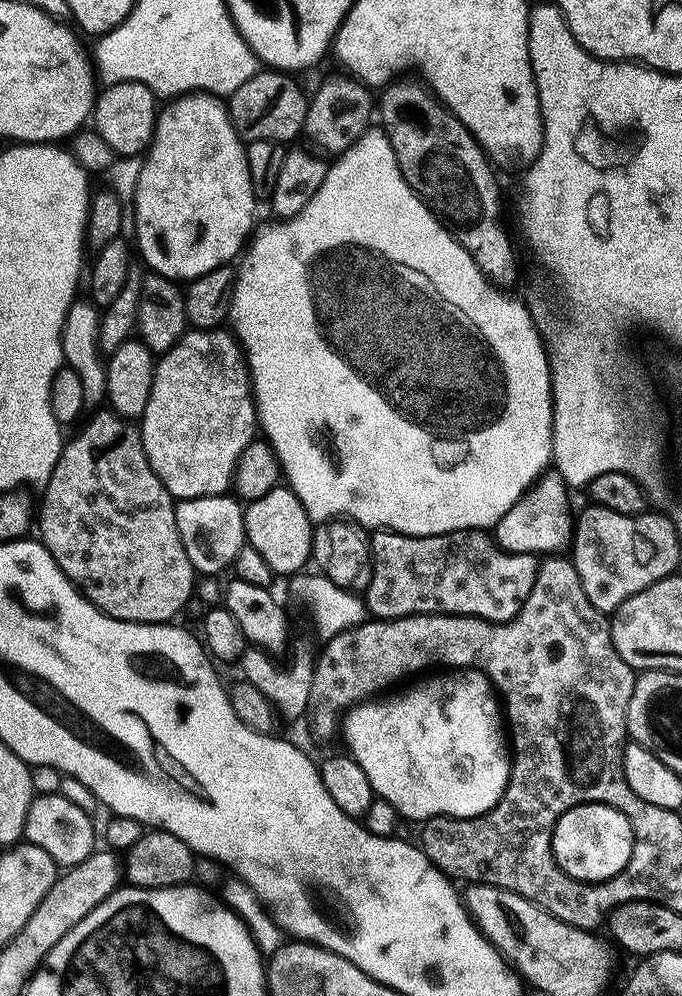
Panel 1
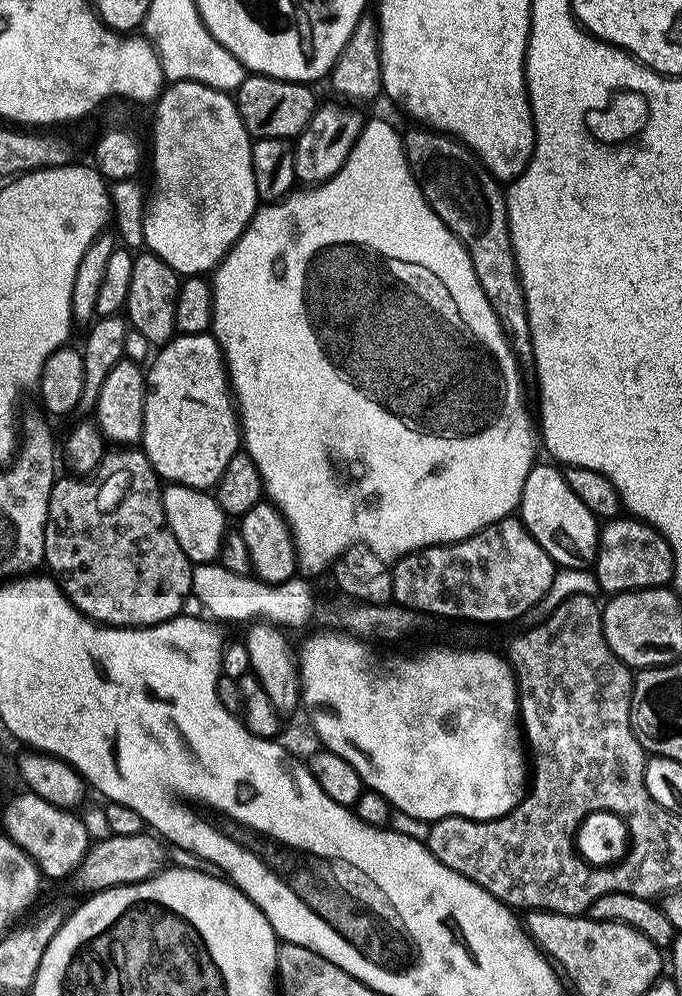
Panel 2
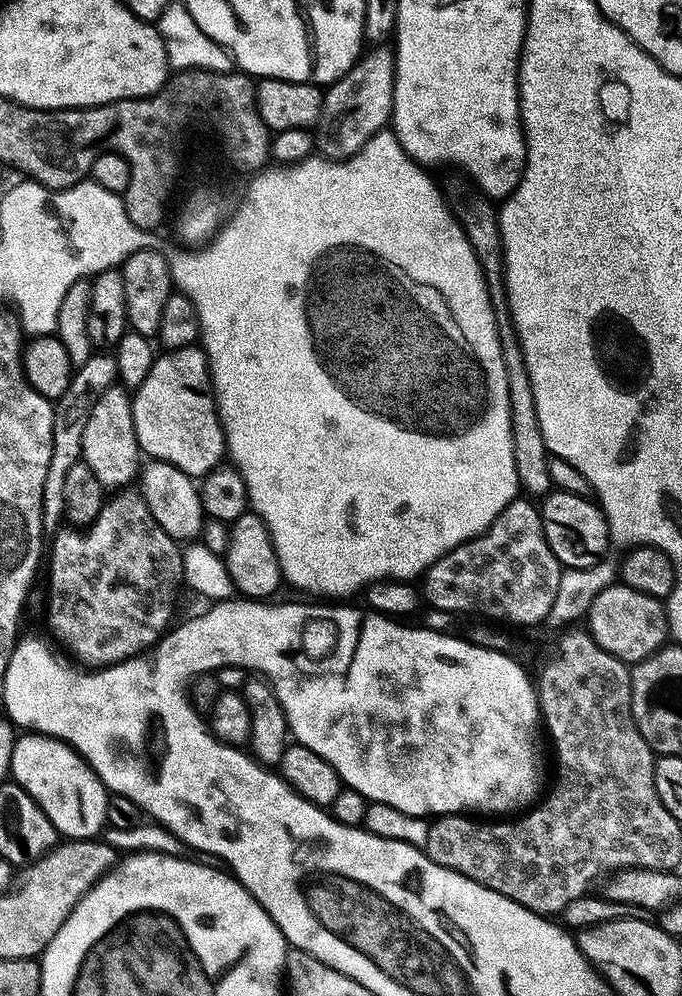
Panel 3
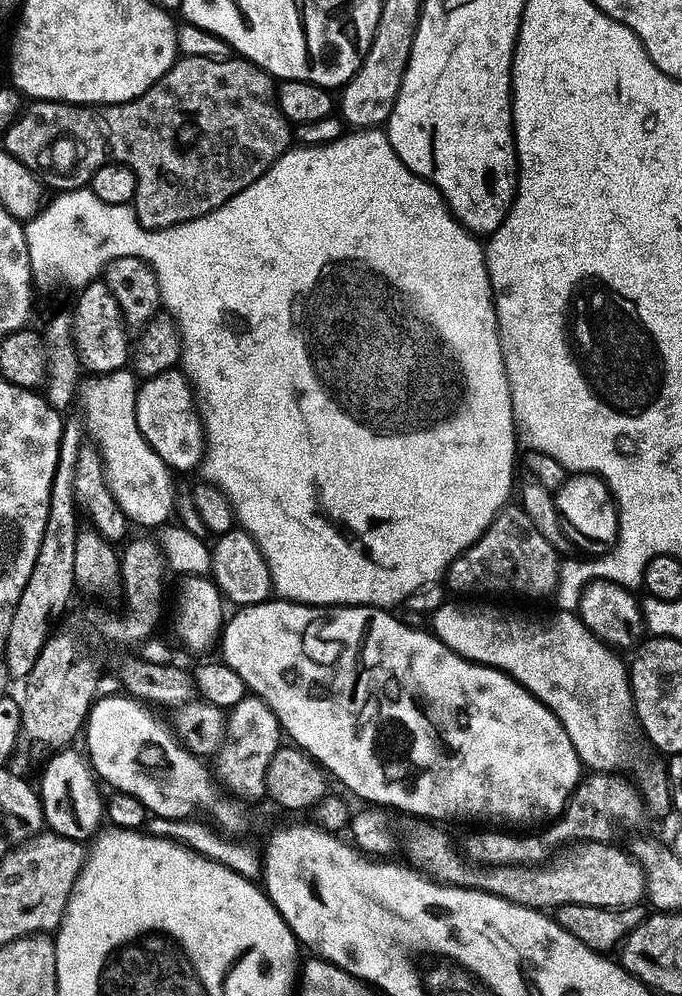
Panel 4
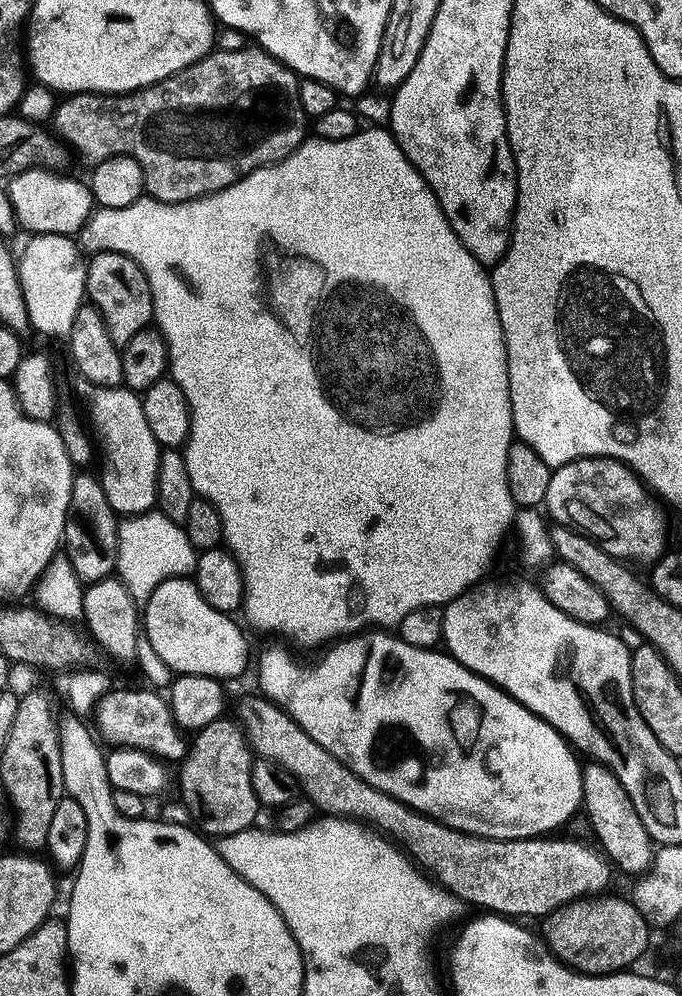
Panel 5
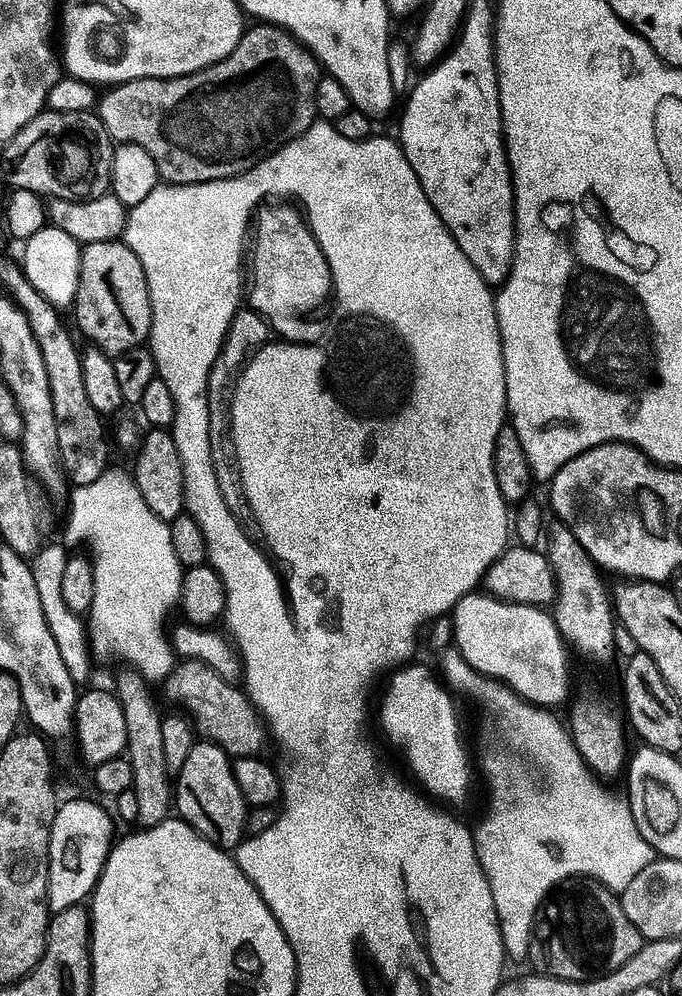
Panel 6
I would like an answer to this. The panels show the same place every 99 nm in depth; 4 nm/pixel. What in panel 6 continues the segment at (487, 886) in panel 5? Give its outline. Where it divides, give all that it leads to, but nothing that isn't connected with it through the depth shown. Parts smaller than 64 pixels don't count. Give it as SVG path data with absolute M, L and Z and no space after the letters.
M185 659L177 663L167 680L163 682L162 689L174 703L177 709L183 710L190 717L197 733L207 743L217 744L223 748L229 756L239 758L241 756L260 756L264 748L264 736L266 740L266 724L252 701L248 699L247 693L235 683L226 681L211 668L210 665L203 664L200 660Z

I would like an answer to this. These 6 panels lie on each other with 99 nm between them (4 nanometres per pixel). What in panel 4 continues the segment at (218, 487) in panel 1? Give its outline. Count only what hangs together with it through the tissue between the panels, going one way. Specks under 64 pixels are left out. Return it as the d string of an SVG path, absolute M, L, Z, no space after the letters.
M183 371L167 372L139 385L137 394L138 429L146 442L176 474L192 472L201 467L206 455L204 420L192 391L192 382Z

